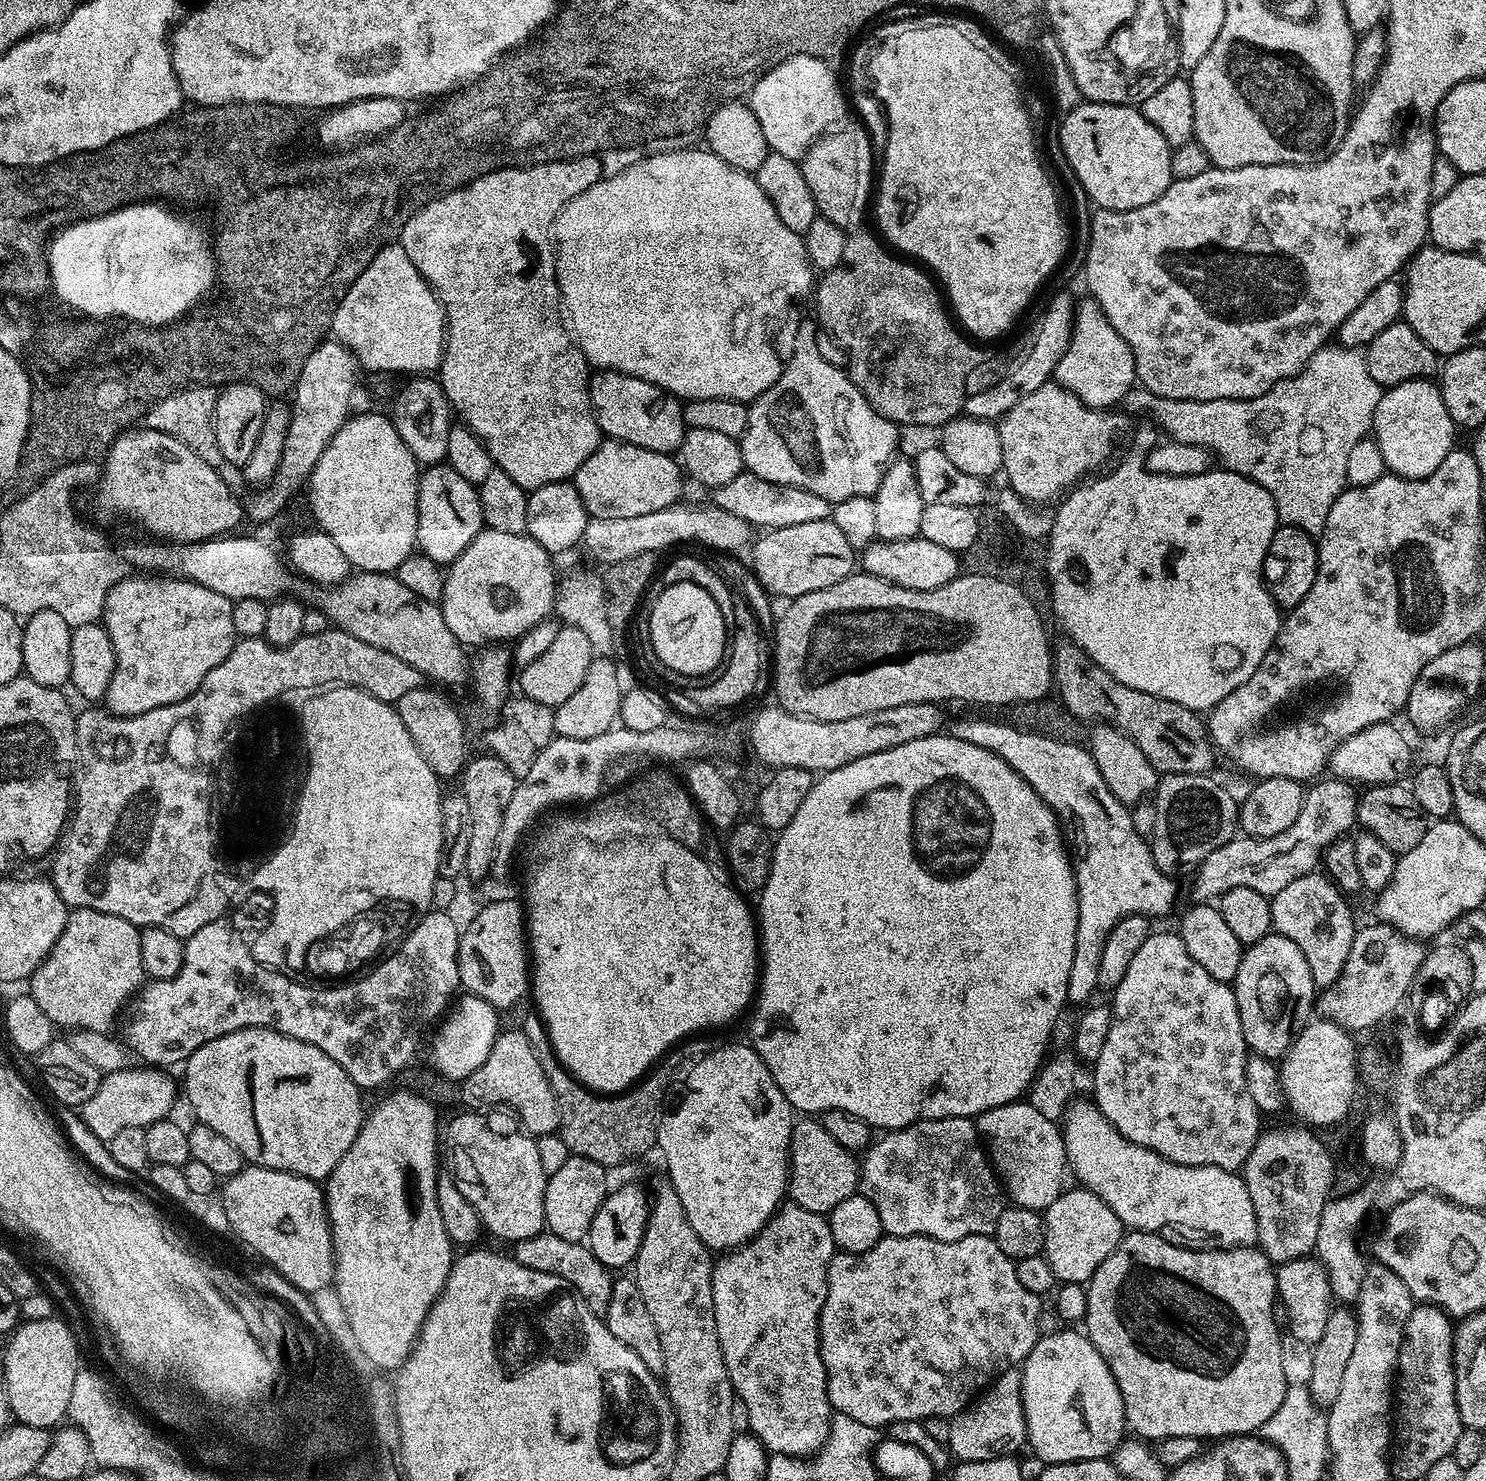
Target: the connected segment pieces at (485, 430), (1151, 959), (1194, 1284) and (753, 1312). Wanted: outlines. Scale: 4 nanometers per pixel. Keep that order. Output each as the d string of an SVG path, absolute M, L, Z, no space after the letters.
M599 155L576 156L573 160L555 160L549 164L534 164L527 168L503 168L428 201L423 208L412 213L398 237L398 242L406 250L406 258L414 262L418 274L422 274L424 281L431 286L433 294L440 299L440 306L444 309L446 339L438 379L453 413L458 417L459 423L469 428L484 443L493 465L510 474L510 478L514 478L514 482L518 482L518 486L525 490L541 488L559 480L571 481L578 466L582 466L582 462L586 462L586 458L590 458L590 454L594 454L594 450L598 450L602 442L602 433L588 397L590 365L564 326L560 311L560 291L556 281L556 261L550 251L552 226L556 223L556 215L562 210L562 206L582 194L582 190L590 190L590 186L597 184L601 178Z
M1153 931L1146 938L1146 942L1142 942L1142 946L1138 946L1122 982L1118 982L1118 986L1111 996L1110 1034L1106 1034L1102 1054L1098 1054L1094 1067L1091 1069L1094 1103L1101 1114L1115 1126L1118 1134L1122 1134L1122 1138L1126 1138L1138 1146L1146 1146L1150 1150L1154 1150L1163 1160L1178 1162L1186 1166L1218 1166L1227 1172L1239 1173L1246 1160L1250 1158L1250 1152L1254 1149L1255 1142L1262 1133L1262 1125L1260 1126L1262 1113L1257 1108L1254 1098L1250 1098L1250 1090L1246 1090L1246 1062L1250 1049L1245 1044L1242 1034L1235 987L1227 980L1210 978L1210 974L1206 974L1206 970L1202 970L1202 966L1198 966L1198 962L1194 962L1194 958L1190 958L1190 954L1186 950L1186 942L1182 942L1182 938L1175 931Z
M1129 1231L1120 1239L1118 1247L1112 1251L1102 1262L1102 1266L1098 1266L1098 1270L1094 1270L1092 1279L1086 1285L1086 1310L1082 1321L1083 1331L1088 1337L1088 1341L1096 1347L1098 1354L1102 1354L1102 1358L1106 1362L1106 1366L1110 1366L1110 1374L1114 1374L1114 1382L1118 1382L1118 1390L1122 1394L1122 1406L1124 1407L1124 1422L1129 1429L1132 1428L1137 1437L1145 1442L1159 1442L1166 1438L1194 1438L1201 1442L1212 1442L1217 1438L1227 1438L1229 1436L1247 1436L1249 1434L1259 1433L1260 1427L1268 1418L1272 1418L1274 1412L1278 1410L1283 1402L1283 1396L1287 1392L1290 1385L1290 1378L1284 1373L1284 1352L1280 1349L1280 1332L1276 1329L1276 1308L1278 1312L1278 1297L1276 1294L1276 1274L1274 1265L1268 1260L1268 1256L1256 1246L1220 1246L1217 1252L1195 1252L1192 1248L1183 1248L1180 1244L1171 1244L1167 1240L1167 1235L1157 1234L1154 1232L1137 1232Z
M785 1202L777 1208L773 1216L768 1220L768 1225L766 1225L758 1235L753 1236L751 1240L740 1245L738 1248L733 1248L727 1254L721 1255L719 1259L715 1261L712 1265L712 1297L714 1298L714 1322L718 1326L718 1342L722 1346L722 1358L726 1362L726 1370L730 1374L730 1382L732 1383L732 1388L736 1392L736 1399L742 1405L742 1412L744 1408L744 1416L748 1419L747 1431L751 1435L755 1436L757 1440L767 1449L769 1453L775 1454L776 1456L795 1456L797 1458L812 1458L815 1457L816 1453L820 1451L820 1447L823 1446L826 1441L828 1441L828 1431L832 1425L832 1417L834 1415L832 1411L832 1404L828 1401L828 1391L826 1390L826 1366L822 1366L822 1354L820 1353L820 1311L822 1306L826 1302L826 1290L828 1289L828 1271L830 1270L830 1262L832 1257L836 1255L838 1249L834 1238L830 1234L830 1226L828 1225L827 1215L821 1214L819 1212L811 1212L806 1210L802 1206L791 1202Z

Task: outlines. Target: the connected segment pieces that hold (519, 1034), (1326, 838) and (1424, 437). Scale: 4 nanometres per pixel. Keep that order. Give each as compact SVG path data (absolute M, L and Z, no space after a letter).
M504 1030L499 1033L486 1062L483 1062L478 1070L474 1070L468 1079L463 1081L462 1100L465 1100L468 1103L465 1105L468 1106L476 1106L472 1104L505 1104L506 1107L513 1108L520 1115L521 1122L524 1123L523 1131L533 1137L556 1132L560 1126L560 1115L554 1098L554 1090L534 1054L534 1046L530 1046L530 1042L524 1037L523 1031L520 1030L516 1030L516 1032Z
M1327 779L1313 783L1305 791L1298 819L1287 830L1282 830L1282 834L1261 840L1240 834L1230 842L1218 846L1214 854L1206 854L1194 873L1196 881L1192 884L1191 899L1208 902L1225 896L1230 890L1238 890L1238 886L1246 886L1246 890L1258 890L1258 894L1270 898L1278 894L1278 890L1290 886L1294 878L1302 878L1317 871L1327 849L1337 840L1347 837L1348 831L1356 824L1358 796L1353 785L1346 780Z
M1431 379L1411 380L1387 389L1374 410L1371 435L1382 450L1384 467L1404 480L1425 480L1454 451L1456 423L1446 410L1439 383Z

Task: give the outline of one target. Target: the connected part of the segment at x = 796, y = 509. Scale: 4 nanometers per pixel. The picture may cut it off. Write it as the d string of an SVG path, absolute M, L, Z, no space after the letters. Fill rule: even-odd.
M747 470L740 472L733 481L726 482L726 486L711 489L710 496L715 507L726 510L726 514L734 514L734 518L742 518L756 530L802 526L802 522L827 520L832 514L832 504L826 498L793 484L766 482L766 478L758 478L758 474Z

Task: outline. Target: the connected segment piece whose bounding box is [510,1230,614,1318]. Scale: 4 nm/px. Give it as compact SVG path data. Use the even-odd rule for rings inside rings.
M542 1231L534 1238L522 1238L511 1245L510 1255L522 1266L530 1270L542 1270L552 1272L558 1278L562 1278L571 1288L590 1306L590 1310L601 1318L606 1314L606 1306L610 1306L610 1294L612 1293L613 1273L589 1250L587 1243L570 1242L566 1238L558 1238L558 1234L550 1231Z

